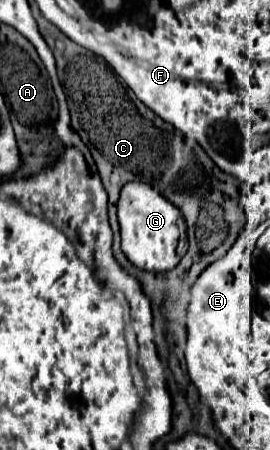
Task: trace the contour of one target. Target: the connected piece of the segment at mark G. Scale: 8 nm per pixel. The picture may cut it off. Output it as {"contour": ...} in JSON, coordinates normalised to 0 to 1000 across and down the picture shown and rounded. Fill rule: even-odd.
{"contour":[[[470,407],[448,420],[448,438],[433,451],[433,478],[448,500],[448,553],[470,576],[530,602],[559,607],[619,607],[663,584],[663,531],[678,513],[678,473],[596,438],[544,407]],[[670,500],[670,509],[663,509]]]}

